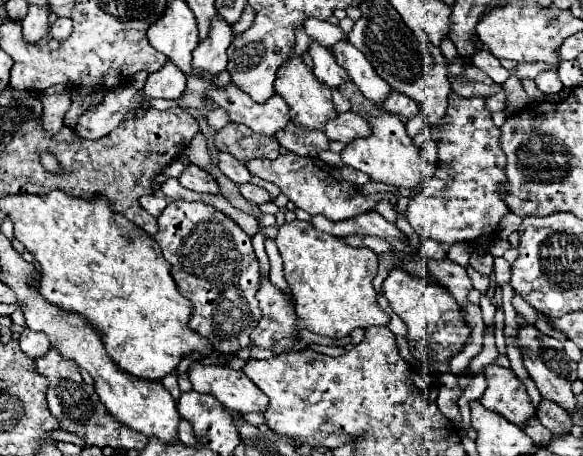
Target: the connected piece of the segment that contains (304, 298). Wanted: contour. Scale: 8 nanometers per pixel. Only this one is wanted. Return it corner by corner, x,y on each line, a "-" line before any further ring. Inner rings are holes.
294,219
284,223
276,237
284,261
284,277
296,299
298,325
330,339
348,337
356,327
386,325
390,317
378,307
372,279
376,277
378,257
370,249
342,245
340,237
320,235
308,221

